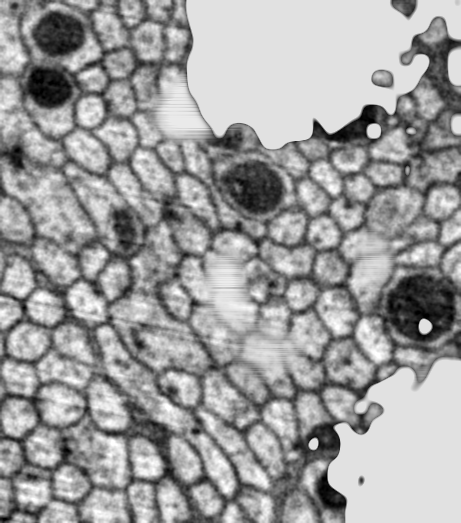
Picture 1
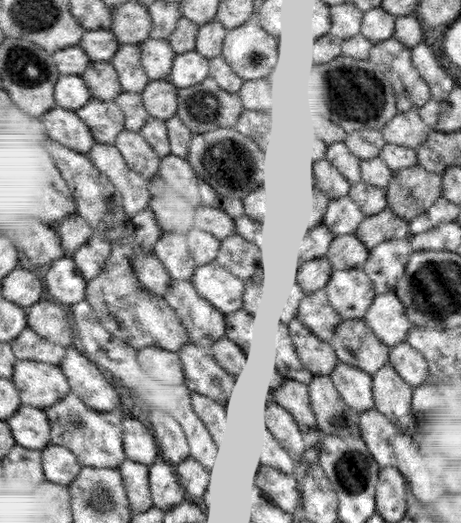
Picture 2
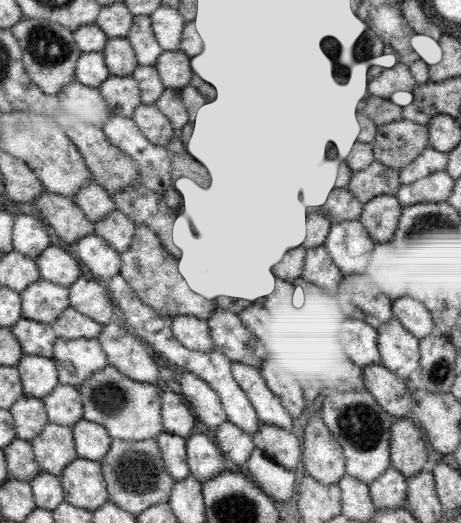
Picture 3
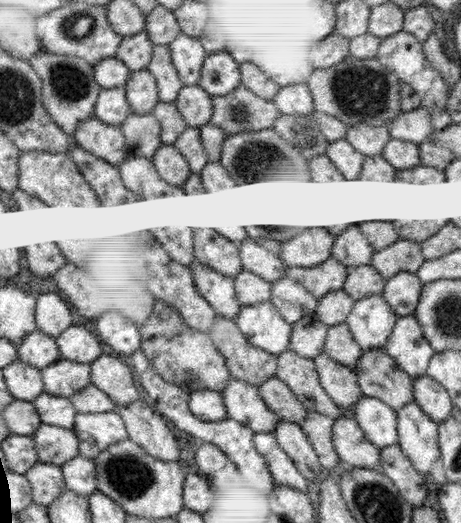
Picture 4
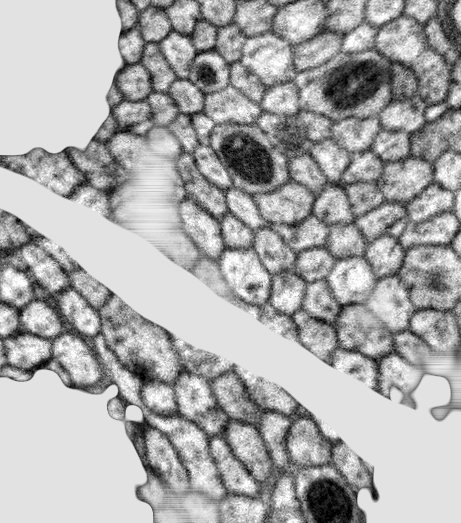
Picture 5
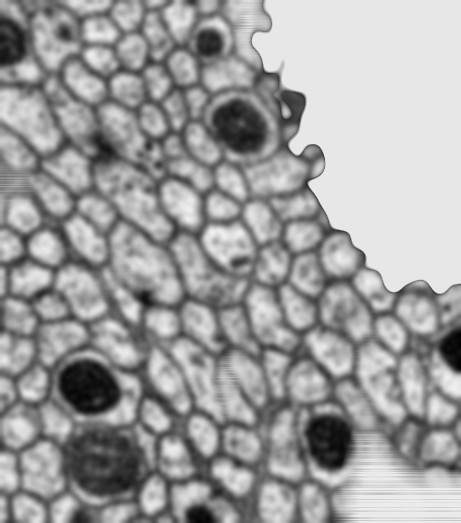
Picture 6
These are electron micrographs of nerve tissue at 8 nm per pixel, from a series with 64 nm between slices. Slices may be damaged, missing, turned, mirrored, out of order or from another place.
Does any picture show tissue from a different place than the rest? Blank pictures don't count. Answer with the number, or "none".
none

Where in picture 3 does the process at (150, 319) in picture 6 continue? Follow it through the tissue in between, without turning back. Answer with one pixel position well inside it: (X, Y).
(195, 333)

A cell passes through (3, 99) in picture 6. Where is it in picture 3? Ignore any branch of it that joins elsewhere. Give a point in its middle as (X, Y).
(40, 140)

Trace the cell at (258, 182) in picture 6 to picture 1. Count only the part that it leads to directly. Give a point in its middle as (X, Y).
(291, 228)

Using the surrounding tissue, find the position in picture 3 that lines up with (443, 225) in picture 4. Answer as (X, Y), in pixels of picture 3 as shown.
(421, 147)

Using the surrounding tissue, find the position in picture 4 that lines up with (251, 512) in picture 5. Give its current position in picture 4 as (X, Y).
(298, 503)

